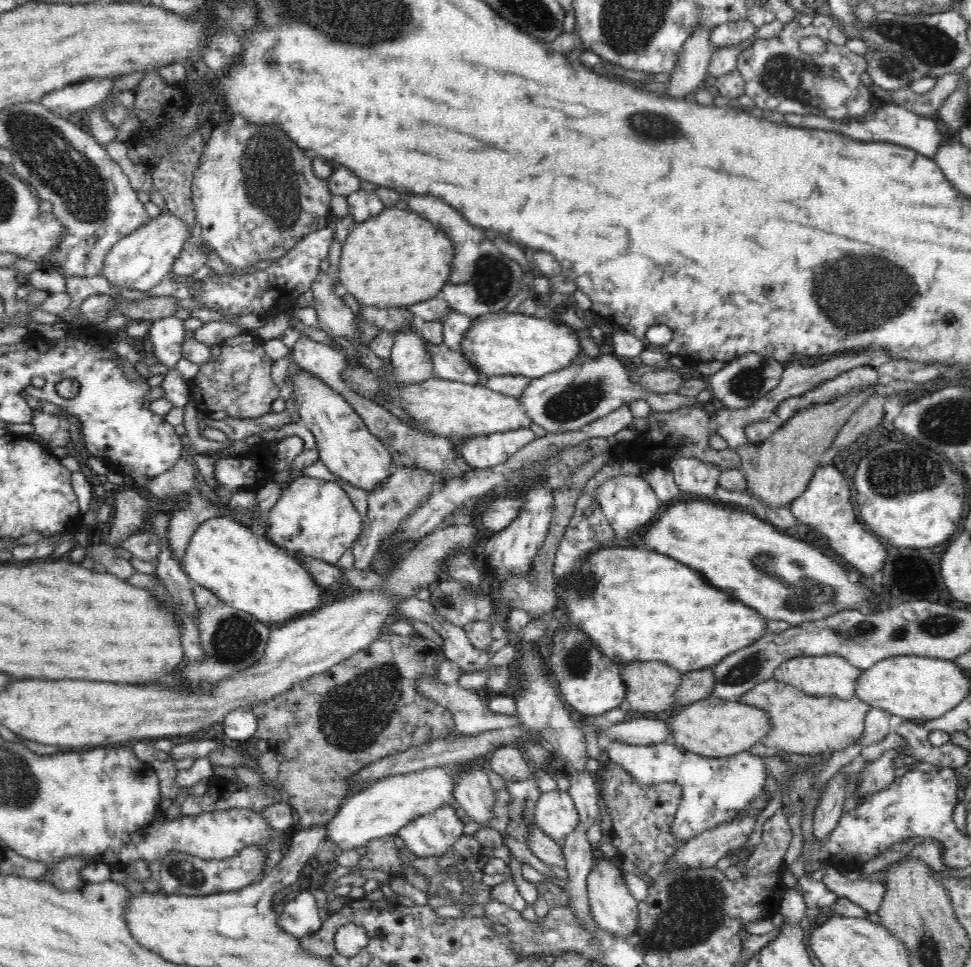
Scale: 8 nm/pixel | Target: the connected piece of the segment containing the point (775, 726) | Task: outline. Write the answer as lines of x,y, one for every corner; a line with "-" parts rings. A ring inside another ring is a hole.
770,678
758,683
739,699
741,703
756,706
769,716
772,728
761,743
770,752
788,754
820,754
842,750
854,743
864,730
866,713
871,709
856,696
842,700
838,697
813,697
789,684

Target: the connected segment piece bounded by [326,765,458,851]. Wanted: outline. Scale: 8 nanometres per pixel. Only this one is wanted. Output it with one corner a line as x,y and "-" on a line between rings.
458,765
424,768
418,772
375,781
372,786
352,795
345,804
341,805
336,816
328,823
326,838
329,837
336,843
337,848
342,850
363,851
371,840
396,835
412,820
438,810
438,806
449,804
458,772
456,768

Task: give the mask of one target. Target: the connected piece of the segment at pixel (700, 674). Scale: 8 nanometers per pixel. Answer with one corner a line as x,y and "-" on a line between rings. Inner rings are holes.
710,668
686,672
675,690
674,702
680,702
682,706
685,706
702,700
713,694
715,684
716,678

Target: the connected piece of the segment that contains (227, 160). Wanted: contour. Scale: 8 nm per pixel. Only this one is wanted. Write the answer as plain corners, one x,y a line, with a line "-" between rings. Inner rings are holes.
236,118
220,130
210,132
191,184
199,230
212,252
238,271
250,271
284,256
310,232
327,227
333,195
327,179
314,175
311,157
296,142
276,126
238,124

